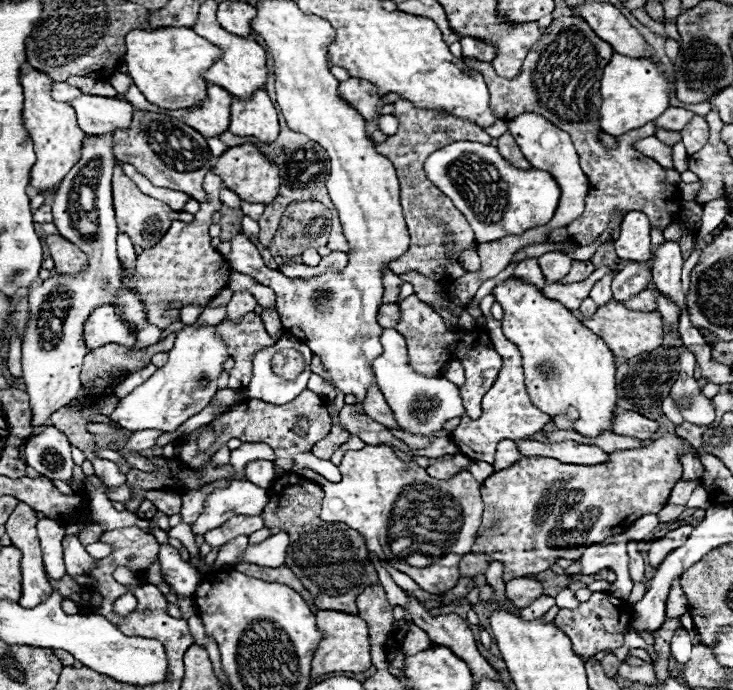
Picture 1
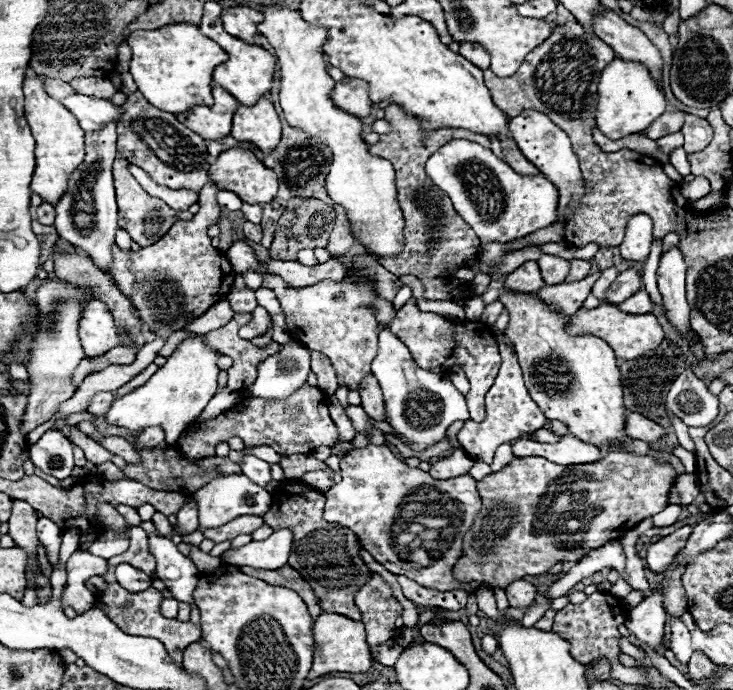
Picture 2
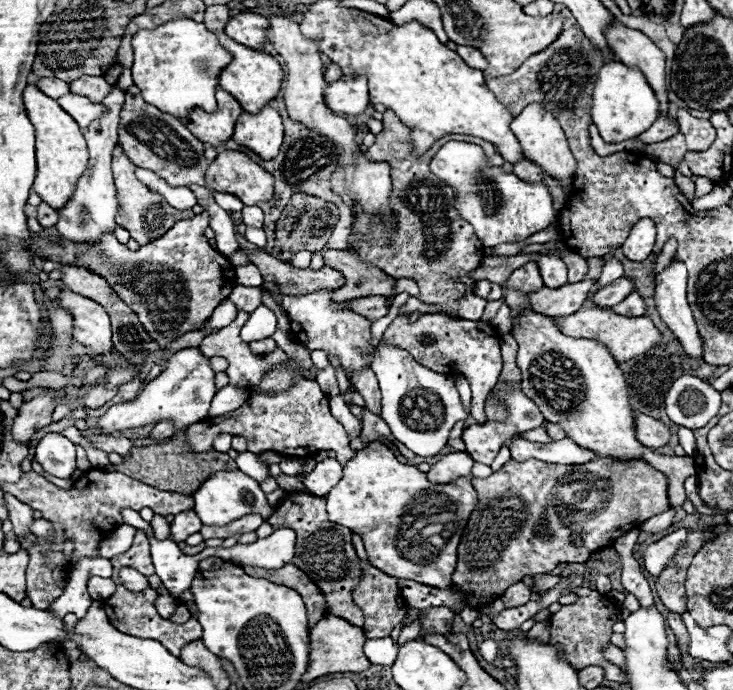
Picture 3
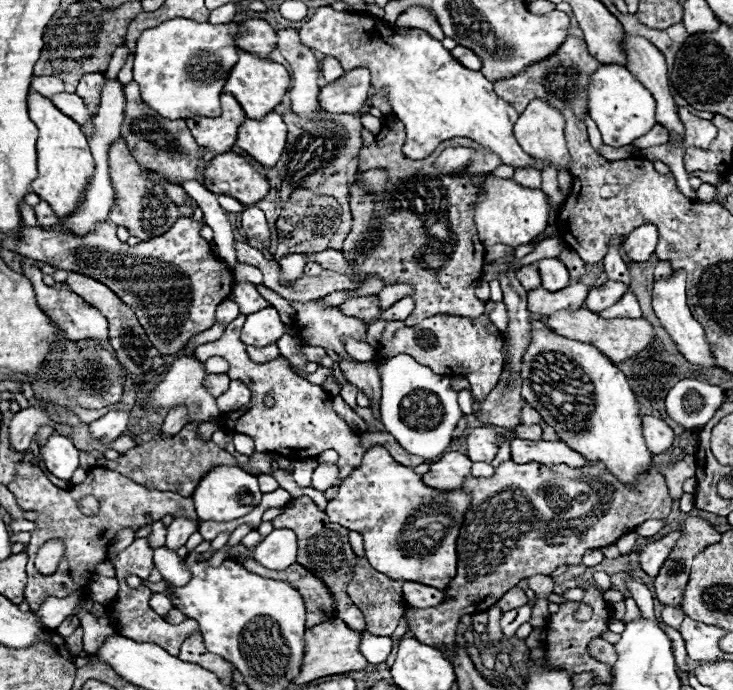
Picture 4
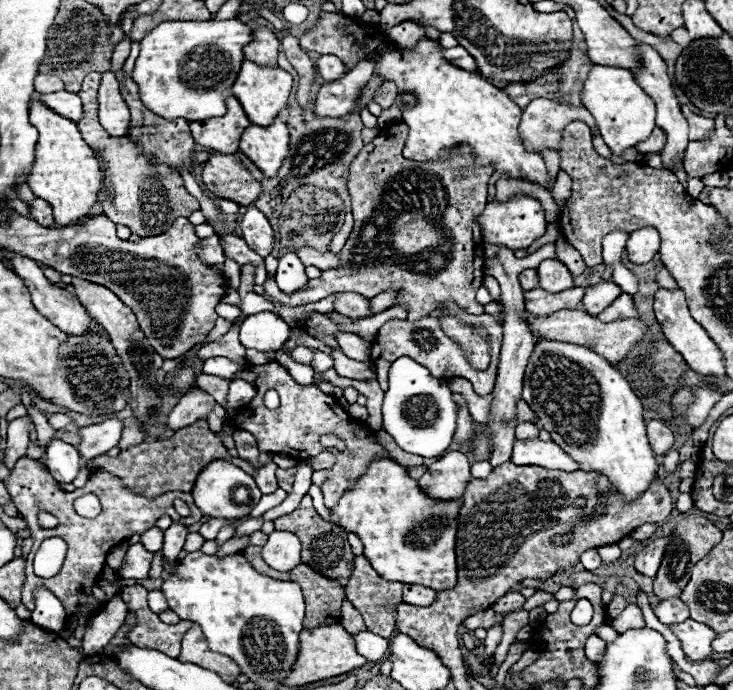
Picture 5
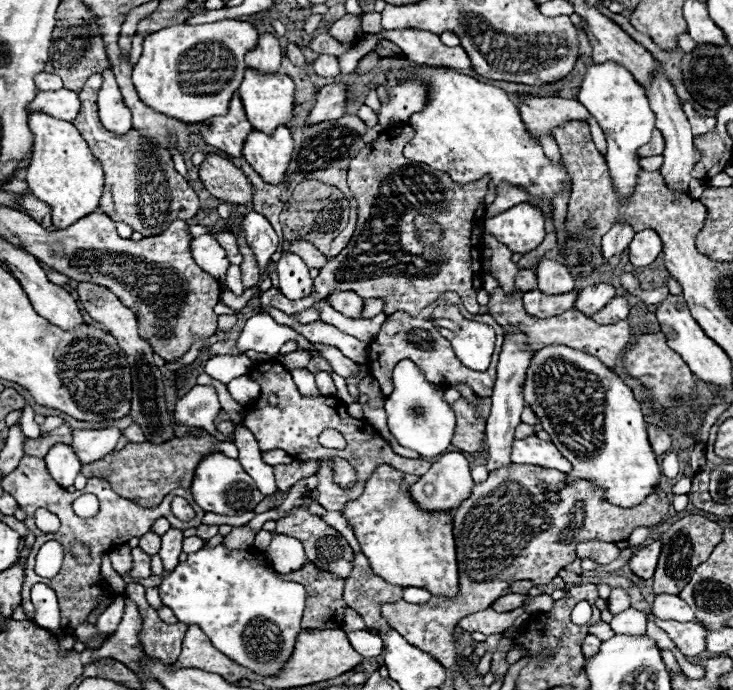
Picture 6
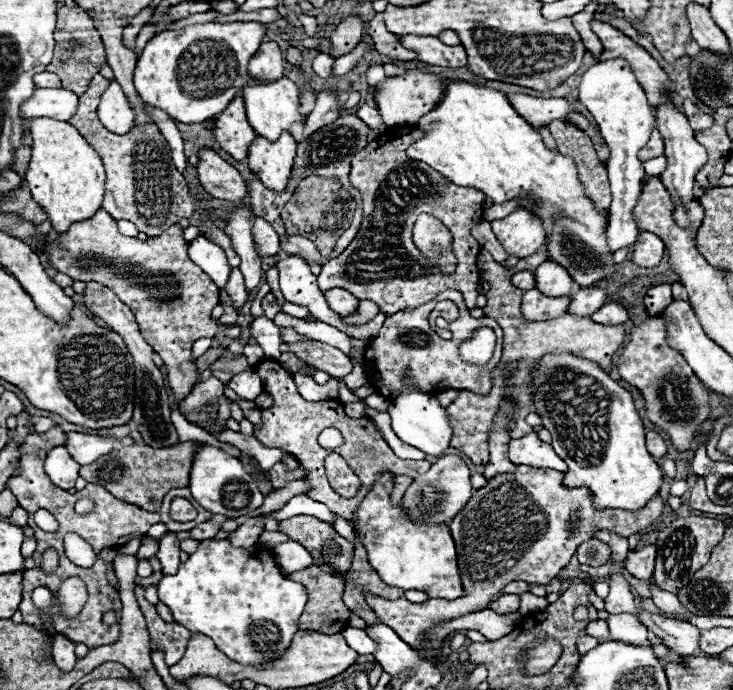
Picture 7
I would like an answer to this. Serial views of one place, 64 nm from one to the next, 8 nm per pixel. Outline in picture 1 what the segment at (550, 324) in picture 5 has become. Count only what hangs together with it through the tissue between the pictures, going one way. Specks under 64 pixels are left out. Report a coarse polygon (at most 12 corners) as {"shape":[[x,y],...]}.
{"shape":[[610,300],[582,324],[614,356],[634,358],[662,346],[658,312]]}

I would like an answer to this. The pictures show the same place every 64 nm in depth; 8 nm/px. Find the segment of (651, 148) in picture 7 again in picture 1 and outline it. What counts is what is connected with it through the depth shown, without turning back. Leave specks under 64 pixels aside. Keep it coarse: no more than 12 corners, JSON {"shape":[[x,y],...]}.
{"shape":[[668,108],[656,118],[656,128],[680,132],[694,112]]}

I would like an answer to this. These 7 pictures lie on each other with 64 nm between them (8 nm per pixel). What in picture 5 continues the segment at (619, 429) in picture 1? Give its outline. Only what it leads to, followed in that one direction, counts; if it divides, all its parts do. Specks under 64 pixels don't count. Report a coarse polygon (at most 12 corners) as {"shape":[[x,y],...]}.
{"shape":[[646,420],[654,454],[666,454],[674,444],[672,430],[660,420]]}

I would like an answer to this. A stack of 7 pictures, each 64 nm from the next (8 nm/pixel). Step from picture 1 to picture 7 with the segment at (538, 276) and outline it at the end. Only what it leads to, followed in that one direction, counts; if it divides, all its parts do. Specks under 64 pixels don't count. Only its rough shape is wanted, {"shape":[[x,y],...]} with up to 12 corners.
{"shape":[[516,272],[512,284],[520,290],[536,288],[534,272]]}

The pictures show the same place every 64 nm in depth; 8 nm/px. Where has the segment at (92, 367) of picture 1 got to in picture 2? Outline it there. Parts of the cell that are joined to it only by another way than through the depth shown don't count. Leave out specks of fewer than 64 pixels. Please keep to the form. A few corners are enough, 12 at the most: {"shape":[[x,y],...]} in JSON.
{"shape":[[174,332],[162,346],[162,356],[170,356],[188,332]]}

